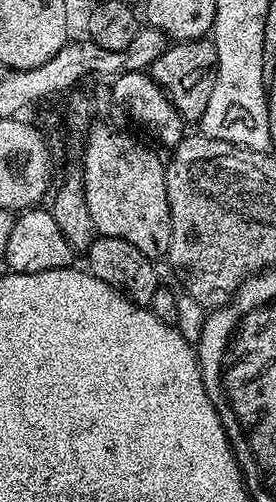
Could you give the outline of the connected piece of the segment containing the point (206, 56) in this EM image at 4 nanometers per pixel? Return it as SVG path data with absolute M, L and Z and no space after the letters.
M205 37L189 43L173 42L164 50L162 57L158 57L158 61L152 63L150 68L152 79L168 96L168 101L183 117L185 124L199 124L206 113L206 105L210 105L210 93L214 93L219 62L220 52L215 42Z

